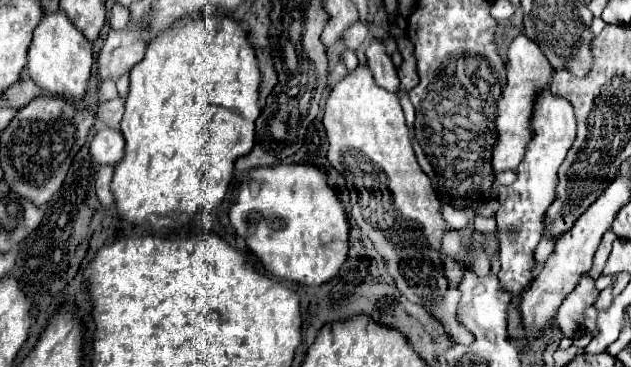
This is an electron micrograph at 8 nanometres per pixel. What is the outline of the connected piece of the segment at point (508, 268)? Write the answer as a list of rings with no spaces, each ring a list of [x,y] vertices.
[[[549,87],[539,95],[537,103],[535,103],[535,113],[533,113],[533,139],[527,145],[527,155],[521,161],[519,169],[517,169],[517,179],[507,185],[507,187],[499,187],[499,211],[497,211],[497,227],[499,227],[499,245],[501,245],[501,289],[511,293],[513,299],[517,299],[525,287],[529,287],[529,283],[533,283],[533,271],[527,267],[527,255],[535,255],[535,247],[541,241],[541,237],[545,235],[545,213],[547,207],[555,201],[555,183],[557,183],[557,171],[563,163],[563,159],[567,157],[567,151],[571,149],[571,143],[575,141],[575,115],[573,115],[573,107],[569,101],[553,97],[549,93]]]

